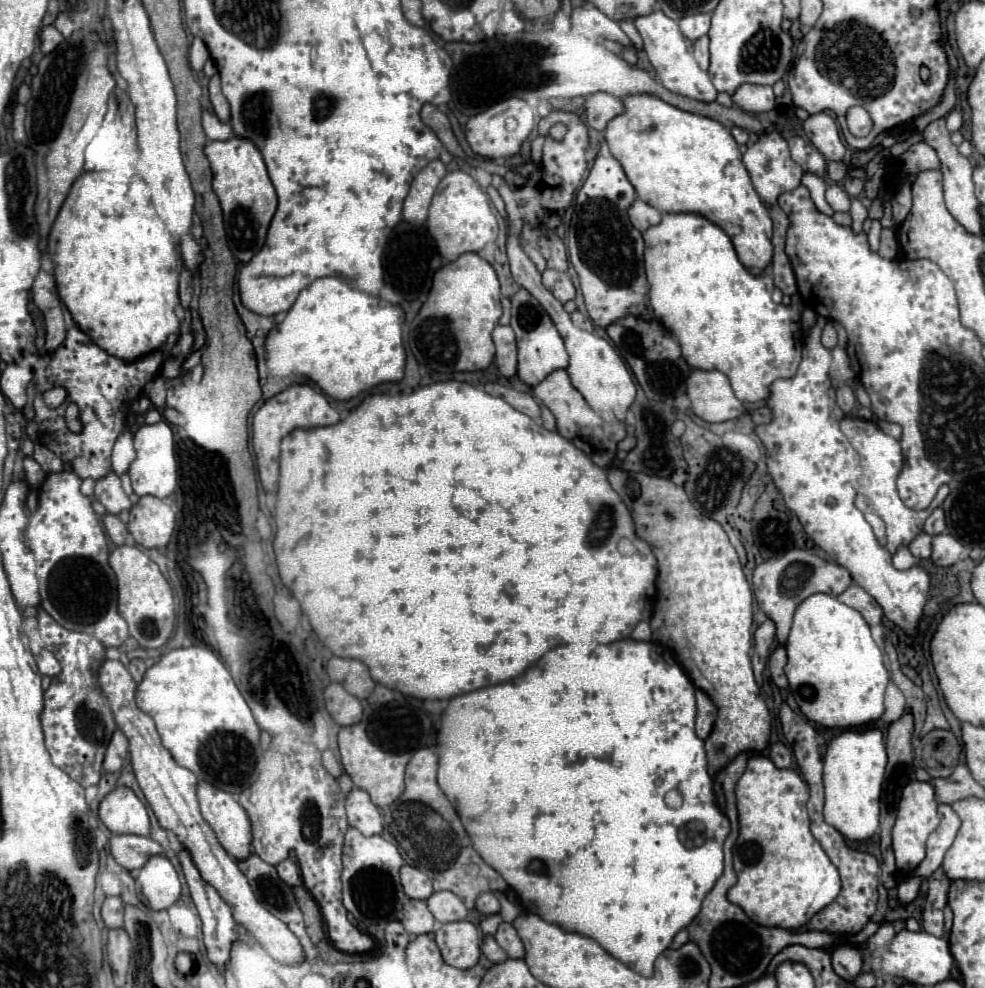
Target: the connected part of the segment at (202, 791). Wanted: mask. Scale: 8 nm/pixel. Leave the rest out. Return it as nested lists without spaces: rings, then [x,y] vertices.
[[[198,781],[198,801],[202,817],[214,829],[222,847],[236,859],[250,855],[250,821],[240,803],[228,793],[206,781]]]

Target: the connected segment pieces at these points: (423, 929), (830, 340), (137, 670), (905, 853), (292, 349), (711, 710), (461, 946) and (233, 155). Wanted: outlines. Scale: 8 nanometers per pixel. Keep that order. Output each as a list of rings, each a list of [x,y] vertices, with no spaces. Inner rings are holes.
[[[410,899],[404,905],[404,917],[402,917],[402,925],[410,935],[422,935],[422,933],[430,933],[434,927],[434,917],[426,907],[426,901],[416,901]]]
[[[826,323],[826,327],[824,327],[824,333],[822,333],[822,345],[826,347],[826,349],[832,349],[832,347],[836,347],[836,331],[834,331],[834,325],[832,323]]]
[[[132,659],[132,663],[128,665],[128,671],[130,671],[130,675],[134,677],[134,681],[140,683],[142,677],[144,677],[144,673],[146,673],[146,665],[144,665],[144,661],[140,661],[140,659]]]
[[[912,779],[902,791],[902,799],[900,799],[900,807],[898,807],[898,819],[896,819],[894,829],[892,829],[892,849],[896,855],[896,867],[904,877],[924,859],[926,839],[936,827],[938,827],[936,791],[934,791],[932,783]]]
[[[322,277],[302,289],[286,319],[266,337],[268,371],[276,377],[300,375],[314,381],[332,399],[352,399],[378,383],[400,381],[404,377],[406,351],[402,345],[404,311],[398,305],[382,305],[380,297],[352,289],[340,277]]]
[[[696,691],[696,705],[698,705],[698,713],[696,713],[696,735],[700,739],[706,739],[712,731],[714,719],[716,719],[716,707],[710,701],[710,697],[704,691]]]
[[[470,921],[444,923],[436,931],[436,943],[444,961],[458,969],[468,969],[476,965],[480,957],[480,941],[482,935],[478,927]]]
[[[232,135],[226,141],[208,141],[204,153],[214,173],[212,187],[224,211],[224,227],[230,251],[234,253],[234,257],[246,263],[250,261],[250,257],[254,257],[254,253],[258,253],[258,249],[262,249],[266,231],[278,207],[276,191],[268,177],[264,157],[250,139],[238,135]]]

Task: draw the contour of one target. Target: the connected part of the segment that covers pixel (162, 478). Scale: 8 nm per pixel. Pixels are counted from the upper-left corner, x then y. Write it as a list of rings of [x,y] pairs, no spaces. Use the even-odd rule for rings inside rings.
[[[160,421],[156,425],[142,425],[134,435],[136,459],[132,461],[128,475],[136,495],[154,495],[166,499],[178,485],[178,463],[174,453],[174,431],[170,423]]]

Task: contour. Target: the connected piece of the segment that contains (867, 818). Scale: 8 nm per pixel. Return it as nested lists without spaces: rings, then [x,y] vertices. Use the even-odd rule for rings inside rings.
[[[876,727],[846,729],[832,739],[824,755],[824,820],[846,839],[868,839],[878,829],[880,796],[886,771],[886,745]]]

